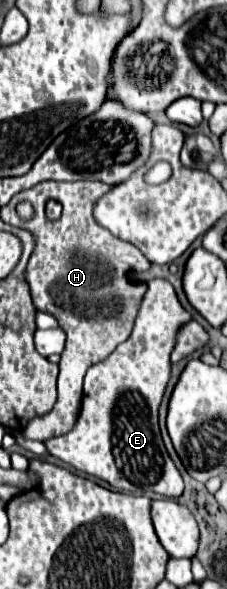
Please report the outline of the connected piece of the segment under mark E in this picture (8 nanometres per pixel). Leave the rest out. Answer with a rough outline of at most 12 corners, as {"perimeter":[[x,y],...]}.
{"perimeter":[[151,280],[87,370],[49,454],[123,492],[181,496],[157,412],[191,314]]}

